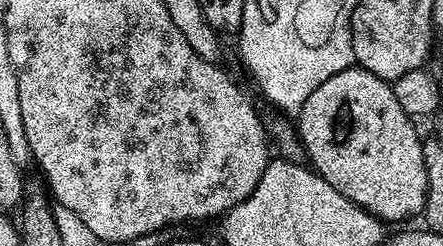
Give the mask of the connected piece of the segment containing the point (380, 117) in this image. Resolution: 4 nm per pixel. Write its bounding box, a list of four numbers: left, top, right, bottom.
[297,68,427,224]

